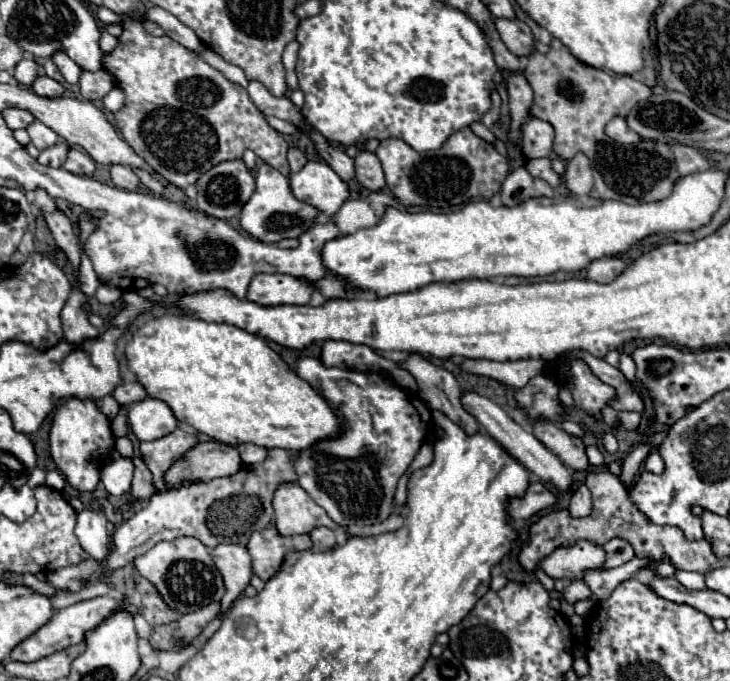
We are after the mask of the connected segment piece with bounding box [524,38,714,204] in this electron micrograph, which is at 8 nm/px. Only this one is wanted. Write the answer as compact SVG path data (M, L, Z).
M552 38L548 54L534 54L524 62L524 76L534 90L534 106L530 108L530 114L552 124L556 132L554 152L558 158L570 160L578 152L588 156L594 172L594 188L590 196L626 204L660 202L672 194L674 184L682 176L714 168L700 150L682 144L668 148L668 144L654 140L640 140L630 146L614 144L612 140L608 142L604 134L608 106L636 106L652 96L652 88L630 76L612 78L598 68L582 64L556 38Z

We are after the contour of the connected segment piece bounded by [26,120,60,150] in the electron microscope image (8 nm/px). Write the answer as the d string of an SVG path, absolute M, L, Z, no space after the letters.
M34 120L26 130L28 130L30 138L32 138L32 144L38 150L44 150L44 148L48 148L48 146L52 146L52 144L56 144L60 140L60 136L52 128L44 126L40 120Z

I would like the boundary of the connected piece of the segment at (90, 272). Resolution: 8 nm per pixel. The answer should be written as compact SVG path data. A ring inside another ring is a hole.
M82 252L82 264L80 264L80 286L84 290L86 296L94 296L94 292L100 286L100 280L94 272L94 266L90 262L90 258L86 256L86 252Z

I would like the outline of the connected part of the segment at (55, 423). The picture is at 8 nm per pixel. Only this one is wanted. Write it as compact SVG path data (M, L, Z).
M68 398L62 406L58 406L54 414L48 442L52 460L56 462L66 482L78 492L94 492L100 484L102 466L110 460L110 452L114 450L116 436L108 416L98 410L94 400Z

